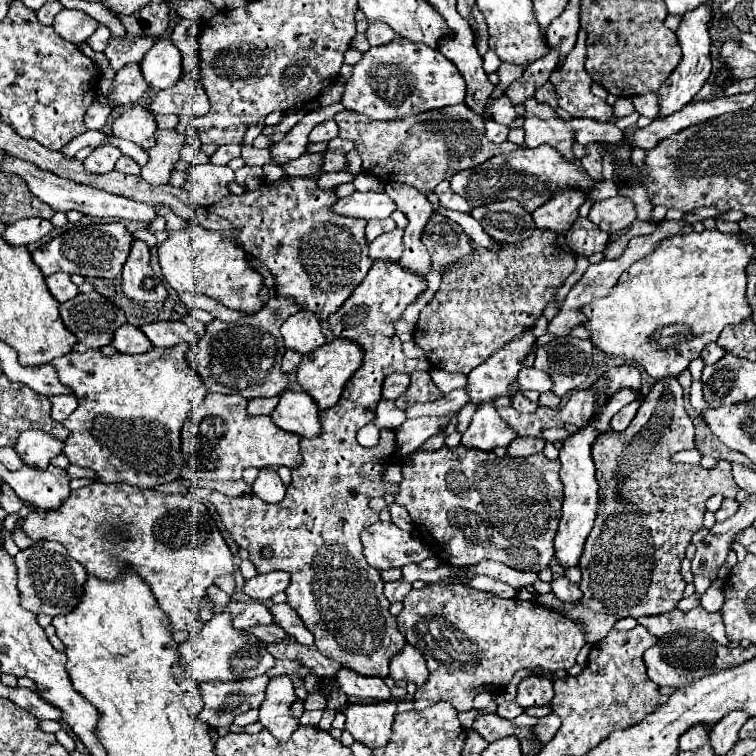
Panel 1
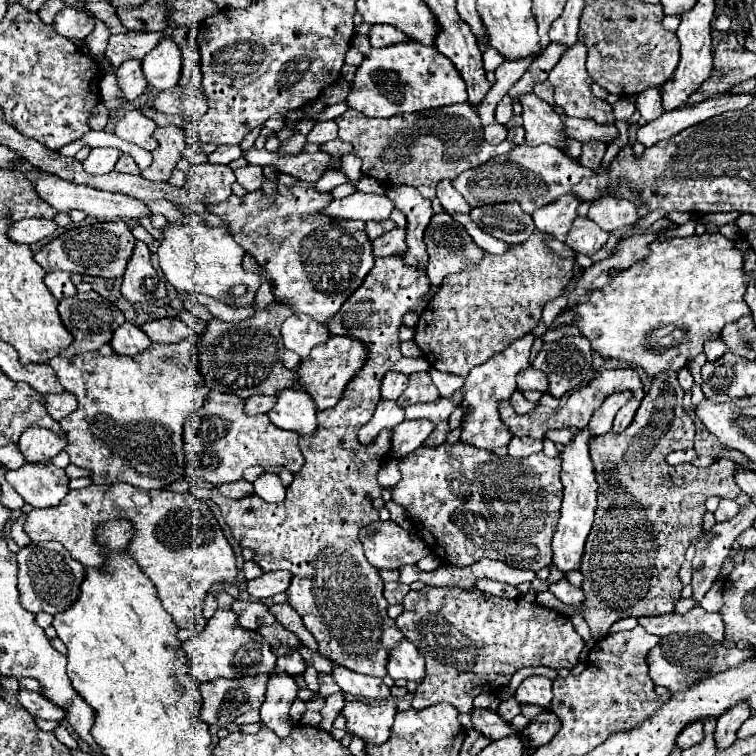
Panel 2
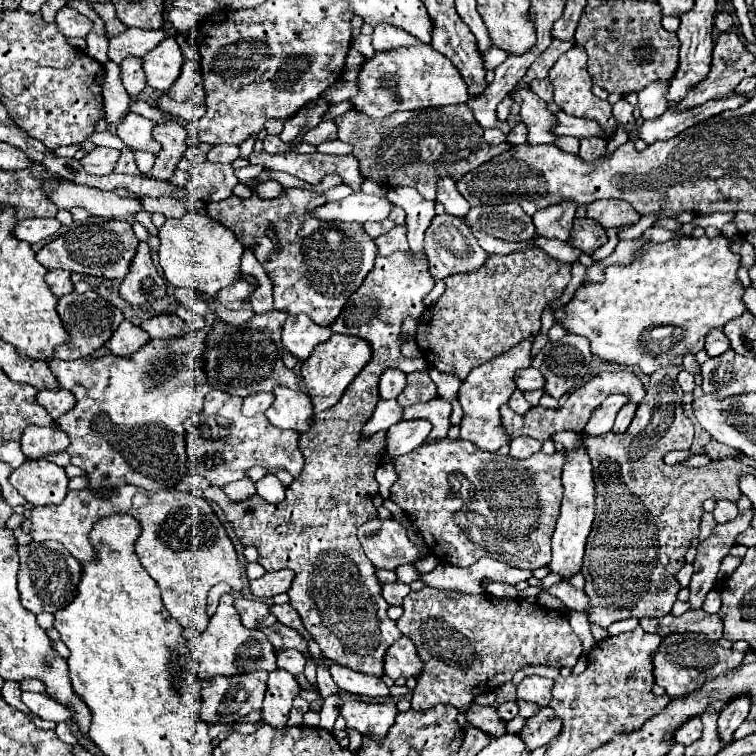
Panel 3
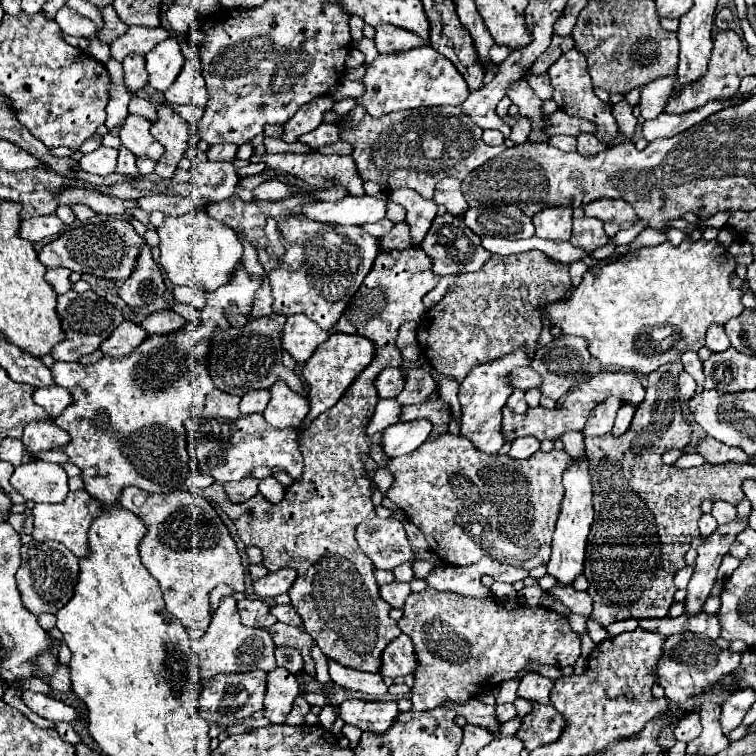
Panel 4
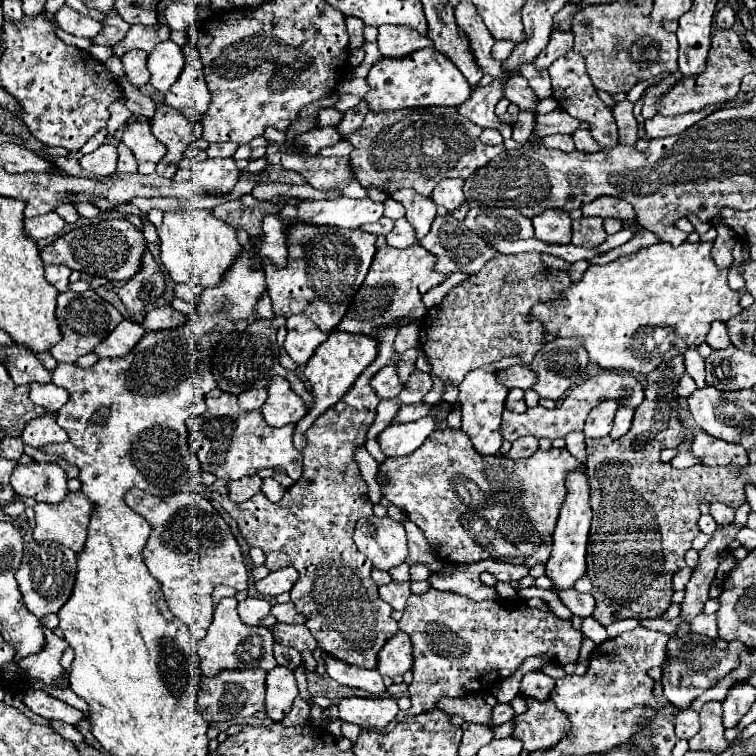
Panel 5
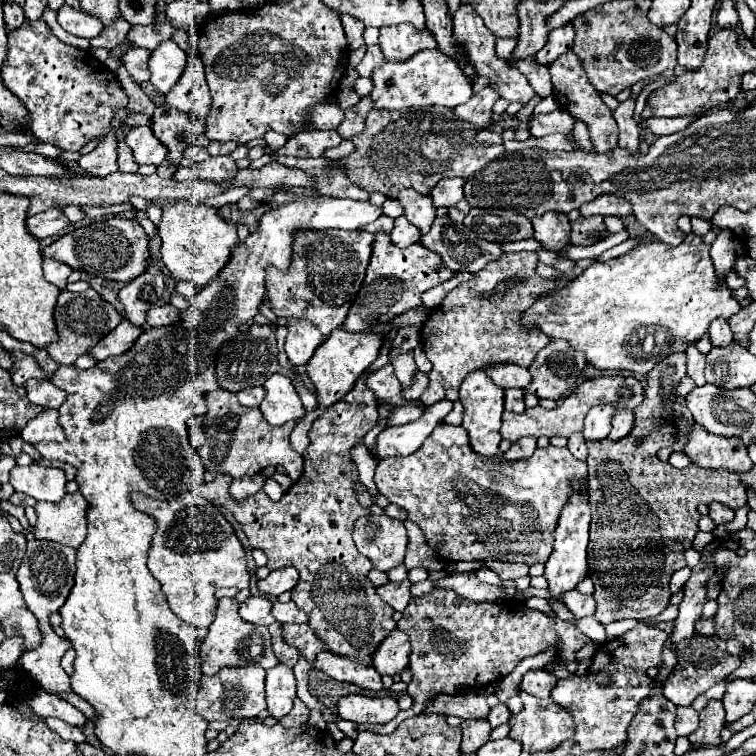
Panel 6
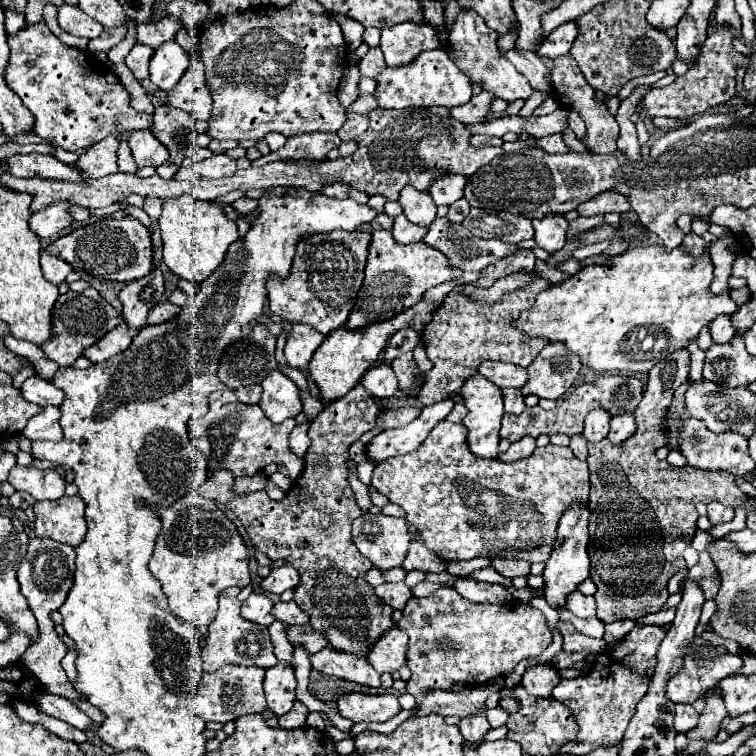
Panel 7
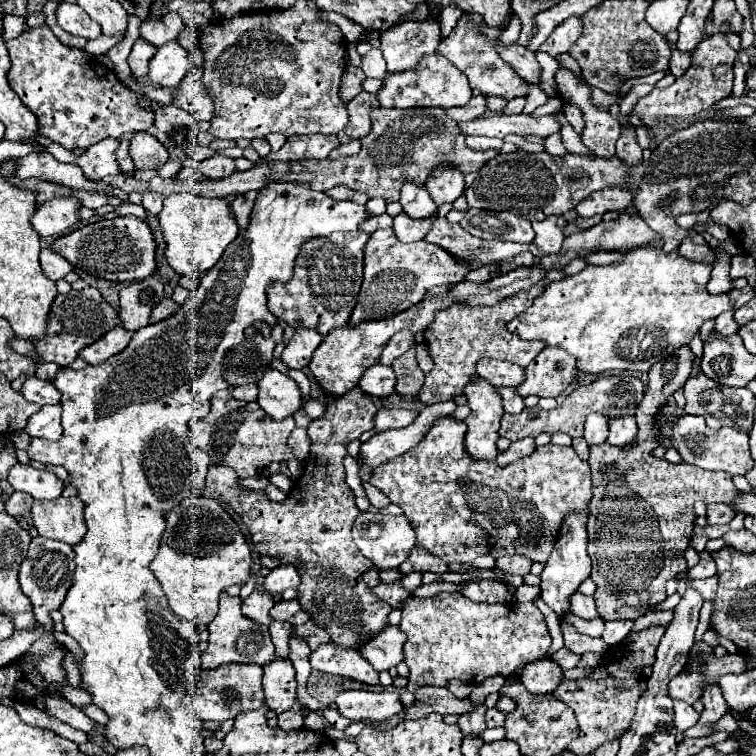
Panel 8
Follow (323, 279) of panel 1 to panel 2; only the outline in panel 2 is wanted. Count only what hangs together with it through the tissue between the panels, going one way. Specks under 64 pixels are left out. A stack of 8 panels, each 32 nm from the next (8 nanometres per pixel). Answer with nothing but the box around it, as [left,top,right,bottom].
[206,182,374,324]

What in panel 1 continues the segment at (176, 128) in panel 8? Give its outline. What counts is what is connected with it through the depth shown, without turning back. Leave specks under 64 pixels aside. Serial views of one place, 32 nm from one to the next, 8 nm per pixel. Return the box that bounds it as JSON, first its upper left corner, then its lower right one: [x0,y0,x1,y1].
[142,128,184,184]

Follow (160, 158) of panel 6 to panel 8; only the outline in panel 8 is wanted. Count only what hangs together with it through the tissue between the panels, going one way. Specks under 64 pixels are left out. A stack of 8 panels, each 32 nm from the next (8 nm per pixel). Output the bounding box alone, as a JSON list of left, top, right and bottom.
[130,132,168,170]

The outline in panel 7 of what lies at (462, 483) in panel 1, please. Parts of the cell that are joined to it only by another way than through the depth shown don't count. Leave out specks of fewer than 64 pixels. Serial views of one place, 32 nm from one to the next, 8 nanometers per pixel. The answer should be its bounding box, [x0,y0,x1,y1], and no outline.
[372,420,590,562]

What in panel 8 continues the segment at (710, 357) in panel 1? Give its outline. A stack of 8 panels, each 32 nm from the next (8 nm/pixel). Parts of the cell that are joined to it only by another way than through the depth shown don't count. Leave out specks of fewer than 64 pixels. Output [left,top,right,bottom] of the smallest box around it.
[714,312,738,336]

